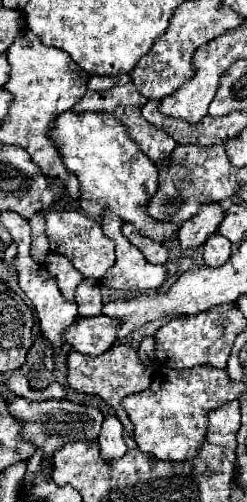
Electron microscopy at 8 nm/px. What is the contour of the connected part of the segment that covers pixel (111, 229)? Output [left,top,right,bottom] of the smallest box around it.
[100,213,168,291]

